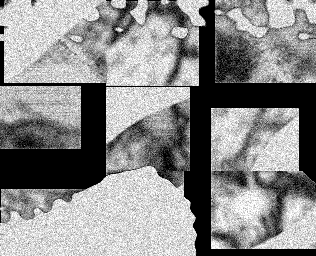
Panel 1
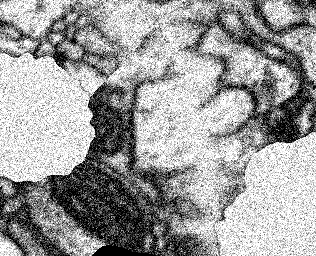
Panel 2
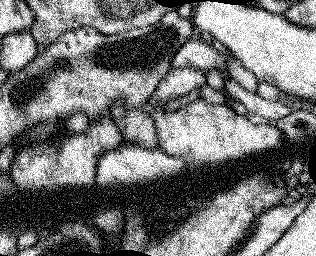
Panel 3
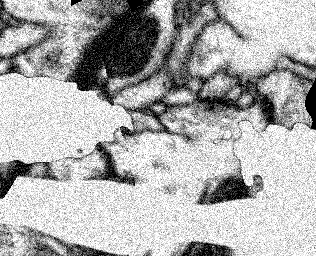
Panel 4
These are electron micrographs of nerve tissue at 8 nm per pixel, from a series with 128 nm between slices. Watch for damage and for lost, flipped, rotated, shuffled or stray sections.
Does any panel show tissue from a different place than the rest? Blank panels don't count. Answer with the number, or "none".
none

